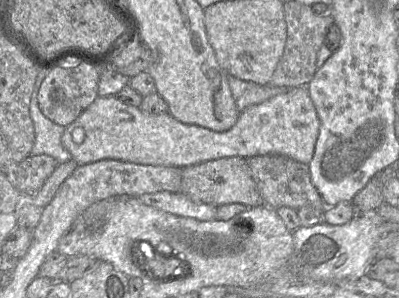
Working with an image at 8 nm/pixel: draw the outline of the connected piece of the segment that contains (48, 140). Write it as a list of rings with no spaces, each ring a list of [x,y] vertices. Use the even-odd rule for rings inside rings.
[[[32,92],[30,101],[30,117],[34,124],[35,142],[30,154],[49,155],[56,159],[58,164],[73,159],[71,153],[62,143],[65,126],[52,122],[41,112],[38,94],[34,93]]]

